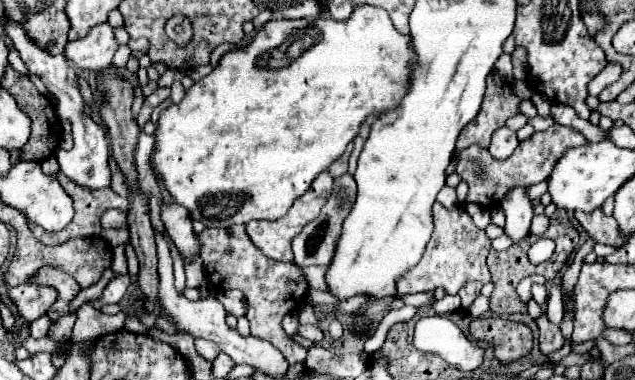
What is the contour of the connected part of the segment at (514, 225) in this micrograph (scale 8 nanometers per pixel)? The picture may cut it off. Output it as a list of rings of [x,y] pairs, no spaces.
[[[515,186],[501,200],[501,208],[507,214],[505,234],[513,238],[513,242],[523,240],[529,234],[529,224],[533,218],[533,204],[527,194],[527,186]]]

